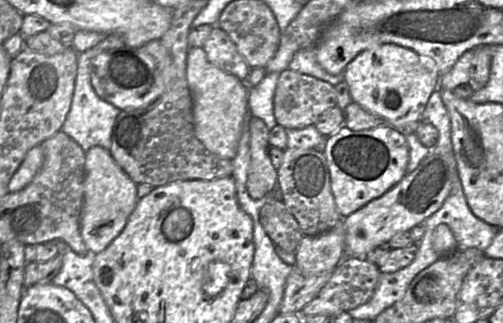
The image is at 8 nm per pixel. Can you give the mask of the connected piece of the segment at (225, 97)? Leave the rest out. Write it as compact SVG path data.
M190 47L187 54L186 77L193 99L195 135L212 154L233 160L248 113L246 82L211 64L202 48Z

